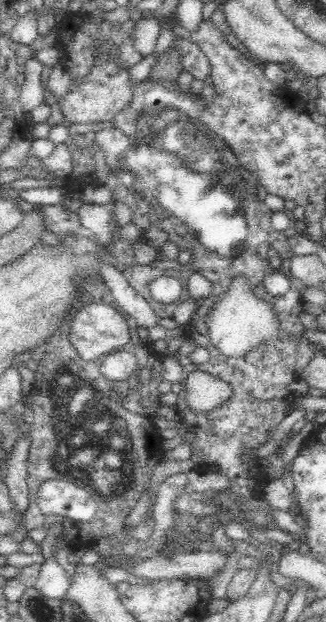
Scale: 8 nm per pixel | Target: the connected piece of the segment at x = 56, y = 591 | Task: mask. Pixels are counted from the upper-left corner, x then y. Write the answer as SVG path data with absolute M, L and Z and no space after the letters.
M45 558L35 583L36 590L47 598L63 600L69 586L71 584L65 569L55 559Z

